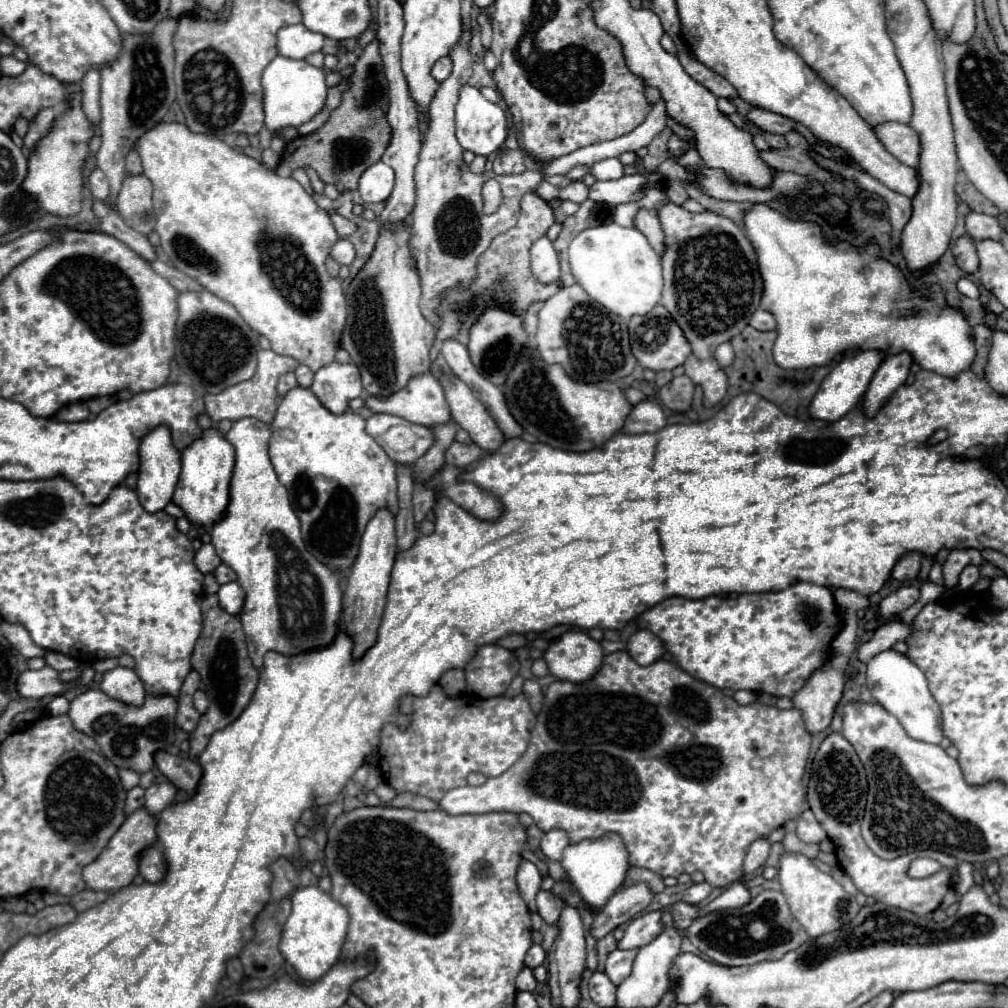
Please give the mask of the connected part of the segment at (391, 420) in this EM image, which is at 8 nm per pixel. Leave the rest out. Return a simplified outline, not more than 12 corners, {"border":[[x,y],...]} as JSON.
{"border":[[373,414],[367,434],[397,464],[413,464],[433,430],[393,414]]}

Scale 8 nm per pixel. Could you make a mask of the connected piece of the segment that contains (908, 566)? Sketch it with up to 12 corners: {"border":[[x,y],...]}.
{"border":[[905,554],[891,576],[911,582],[919,576],[921,554]]}

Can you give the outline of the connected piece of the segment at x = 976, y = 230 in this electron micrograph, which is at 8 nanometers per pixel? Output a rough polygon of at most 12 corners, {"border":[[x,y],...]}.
{"border":[[971,212],[965,220],[973,240],[999,240],[1001,224],[993,216]]}

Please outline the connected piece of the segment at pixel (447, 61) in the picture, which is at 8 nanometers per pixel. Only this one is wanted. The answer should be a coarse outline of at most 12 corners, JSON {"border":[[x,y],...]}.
{"border":[[449,56],[441,58],[433,66],[435,80],[443,82],[451,70],[453,62]]}

